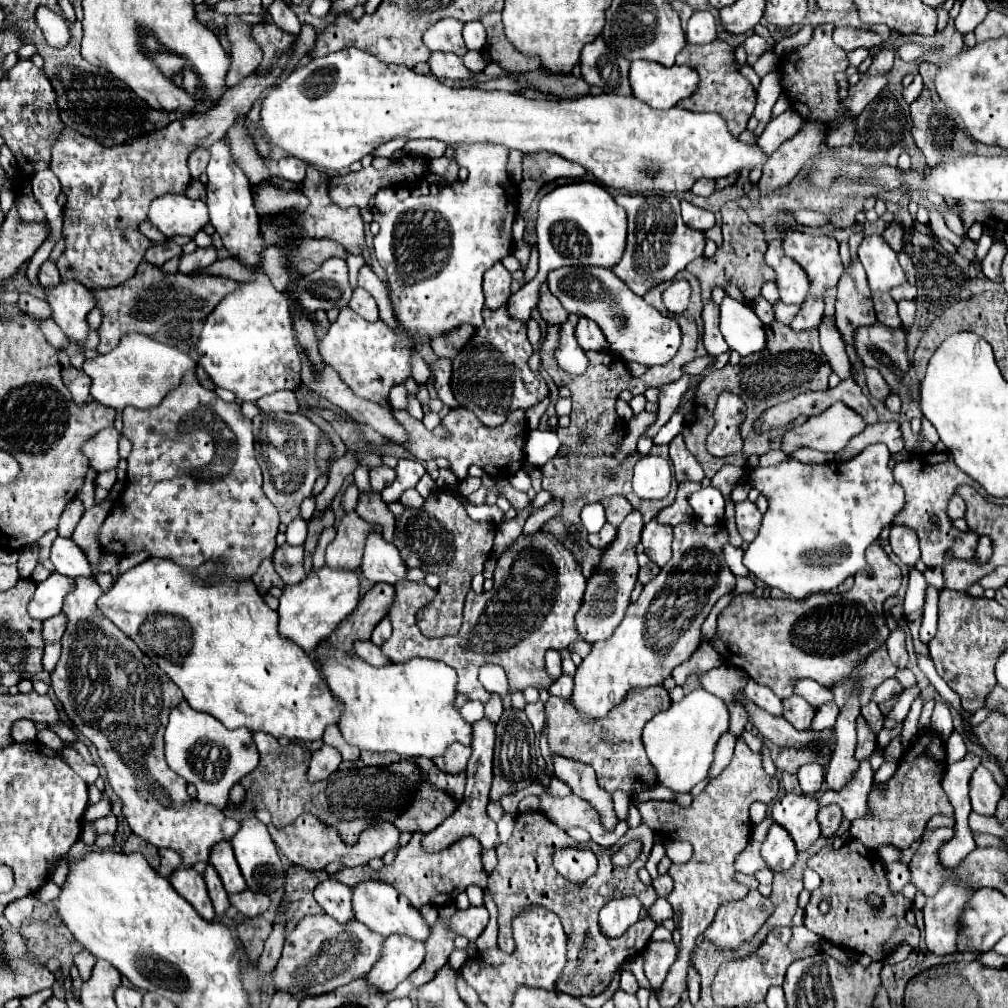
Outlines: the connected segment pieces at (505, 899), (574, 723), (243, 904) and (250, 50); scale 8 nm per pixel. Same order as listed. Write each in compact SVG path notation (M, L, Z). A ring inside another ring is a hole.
M540 811L518 813L514 833L508 839L508 843L498 847L498 865L488 875L488 887L492 891L494 903L498 905L498 929L500 929L498 947L506 953L512 953L514 951L514 937L512 937L514 917L518 917L518 913L522 909L528 909L532 903L542 905L544 909L550 909L552 913L556 913L560 917L564 933L568 937L568 965L564 969L566 973L558 981L558 989L568 995L574 995L574 997L580 997L580 995L594 997L594 995L604 993L606 987L610 985L614 973L622 967L622 963L628 961L630 957L642 953L650 941L652 931L656 929L656 923L652 921L650 915L646 915L644 919L640 919L638 923L628 927L626 933L618 939L604 937L604 935L600 935L600 929L598 929L598 911L608 901L634 895L642 901L644 909L648 911L650 905L658 897L652 885L644 885L638 879L638 869L644 867L644 863L650 855L650 849L654 845L654 831L646 825L640 825L640 839L642 839L640 857L626 869L618 869L610 863L612 849L602 849L600 845L594 845L592 841L588 841L588 843L574 841L572 837L562 833L562 829L558 829L558 825L554 825ZM556 847L588 847L588 849L592 849L594 855L598 857L598 871L588 881L584 881L580 885L566 881L552 867L552 853L556 851Z
M662 685L632 689L618 707L614 707L606 717L596 721L590 721L590 717L580 715L572 699L550 697L546 703L550 753L592 765L600 789L604 789L606 793L614 793L616 789L620 789L630 799L636 799L640 793L656 785L654 767L650 765L646 749L642 745L642 729L648 719L652 719L660 711L666 711L668 707L670 697Z
M244 891L240 895L230 895L230 903L244 915L244 917L256 917L268 911L270 907L270 897L254 891Z
M238 15L226 17L226 37L232 51L232 69L226 75L226 87L238 85L248 77L262 61L262 49L252 39L252 23L244 23Z

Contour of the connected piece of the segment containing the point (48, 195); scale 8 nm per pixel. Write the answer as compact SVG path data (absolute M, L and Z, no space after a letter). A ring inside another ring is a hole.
M50 169L46 171L38 171L32 177L32 193L34 199L40 203L40 207L46 213L46 219L50 223L50 234L46 241L33 255L29 261L27 277L32 281L32 285L38 285L36 273L38 273L41 265L49 258L51 251L61 238L62 232L62 207L58 205L56 197L60 195L60 181L54 177L54 173Z

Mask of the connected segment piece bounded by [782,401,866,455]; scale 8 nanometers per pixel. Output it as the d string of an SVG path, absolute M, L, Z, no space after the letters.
M840 401L830 405L830 409L810 417L804 425L786 431L782 451L790 455L796 447L812 447L818 451L840 453L848 441L866 427L866 421L852 411L854 409Z

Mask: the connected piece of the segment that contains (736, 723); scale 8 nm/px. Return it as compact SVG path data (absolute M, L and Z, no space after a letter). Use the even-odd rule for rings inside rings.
M742 701L730 703L728 709L730 709L730 729L728 729L728 731L730 731L734 737L740 737L742 729L750 723L748 709L746 709L746 705L744 705Z

